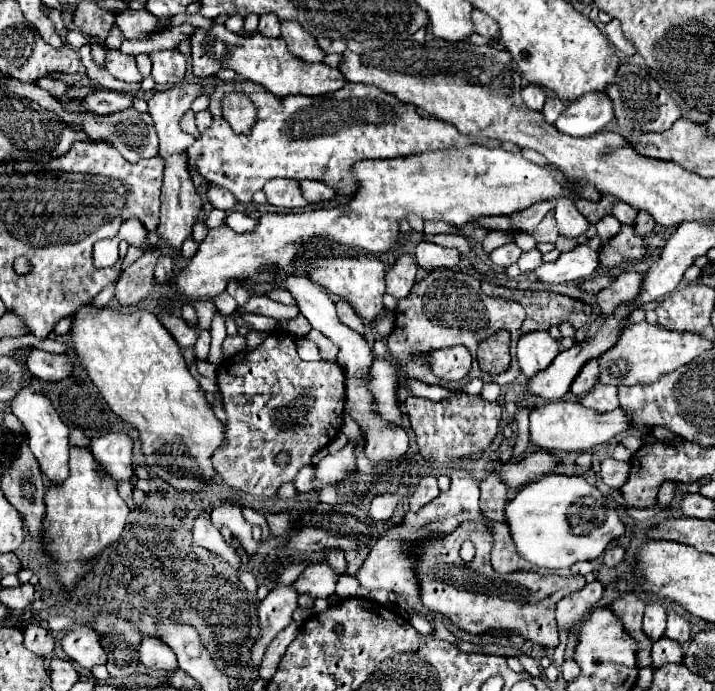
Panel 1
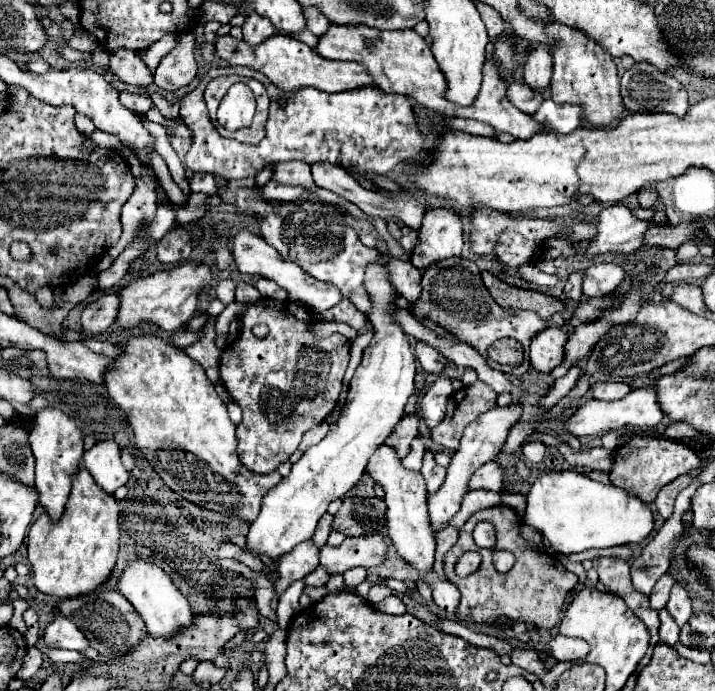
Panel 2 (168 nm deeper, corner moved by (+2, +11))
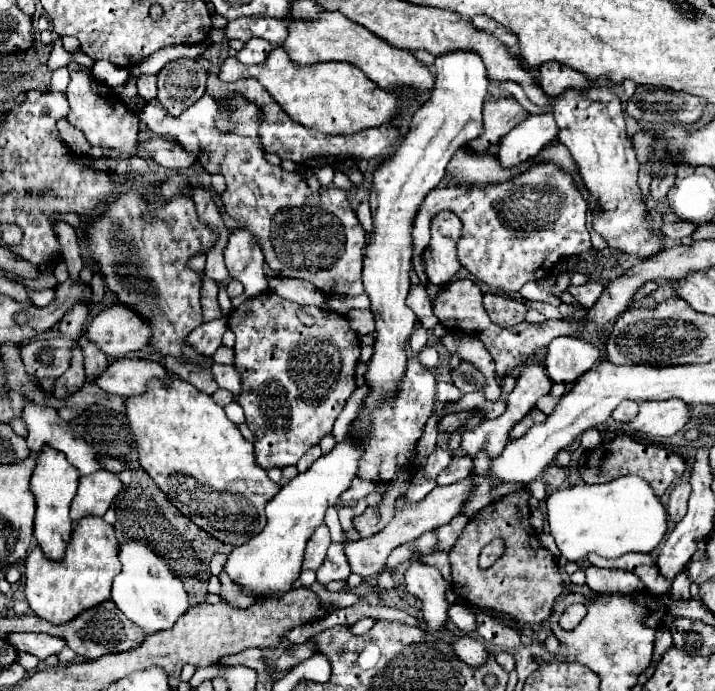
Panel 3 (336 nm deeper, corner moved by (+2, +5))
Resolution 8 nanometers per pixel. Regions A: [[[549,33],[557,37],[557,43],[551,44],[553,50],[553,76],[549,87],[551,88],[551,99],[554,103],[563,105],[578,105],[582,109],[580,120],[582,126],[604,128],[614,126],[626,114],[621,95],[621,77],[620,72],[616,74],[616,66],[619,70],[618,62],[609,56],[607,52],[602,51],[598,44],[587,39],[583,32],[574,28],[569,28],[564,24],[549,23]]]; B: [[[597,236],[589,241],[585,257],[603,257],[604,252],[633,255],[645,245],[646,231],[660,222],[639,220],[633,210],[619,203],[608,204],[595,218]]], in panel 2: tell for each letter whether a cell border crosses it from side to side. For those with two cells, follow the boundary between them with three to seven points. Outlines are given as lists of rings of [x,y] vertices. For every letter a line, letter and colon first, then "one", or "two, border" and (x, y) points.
A: one
B: one

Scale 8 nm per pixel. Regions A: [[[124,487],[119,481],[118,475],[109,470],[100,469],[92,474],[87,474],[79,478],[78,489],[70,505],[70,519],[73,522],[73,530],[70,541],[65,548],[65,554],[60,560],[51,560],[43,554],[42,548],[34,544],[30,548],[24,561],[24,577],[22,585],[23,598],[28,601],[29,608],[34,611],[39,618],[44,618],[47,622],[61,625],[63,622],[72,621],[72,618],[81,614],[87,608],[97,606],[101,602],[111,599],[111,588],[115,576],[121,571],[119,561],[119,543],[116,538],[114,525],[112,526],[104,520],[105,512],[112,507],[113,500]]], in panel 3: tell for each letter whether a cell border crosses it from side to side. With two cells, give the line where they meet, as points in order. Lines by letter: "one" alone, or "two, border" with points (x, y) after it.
A: two, border (101, 517), (87, 515), (73, 523)

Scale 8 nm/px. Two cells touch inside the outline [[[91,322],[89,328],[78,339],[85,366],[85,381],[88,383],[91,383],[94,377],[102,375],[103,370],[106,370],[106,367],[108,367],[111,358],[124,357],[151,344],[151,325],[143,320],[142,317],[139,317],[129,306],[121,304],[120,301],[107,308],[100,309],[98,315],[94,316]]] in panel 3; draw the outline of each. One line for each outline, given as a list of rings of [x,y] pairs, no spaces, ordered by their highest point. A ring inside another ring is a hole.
[[[120,301],[100,309],[84,335],[109,358],[124,357],[151,344],[152,329]]]
[[[81,335],[78,339],[79,348],[82,350],[83,363],[85,366],[85,381],[91,383],[94,377],[102,375],[103,370],[106,370],[111,358],[106,356],[98,346],[95,345],[86,335]]]

